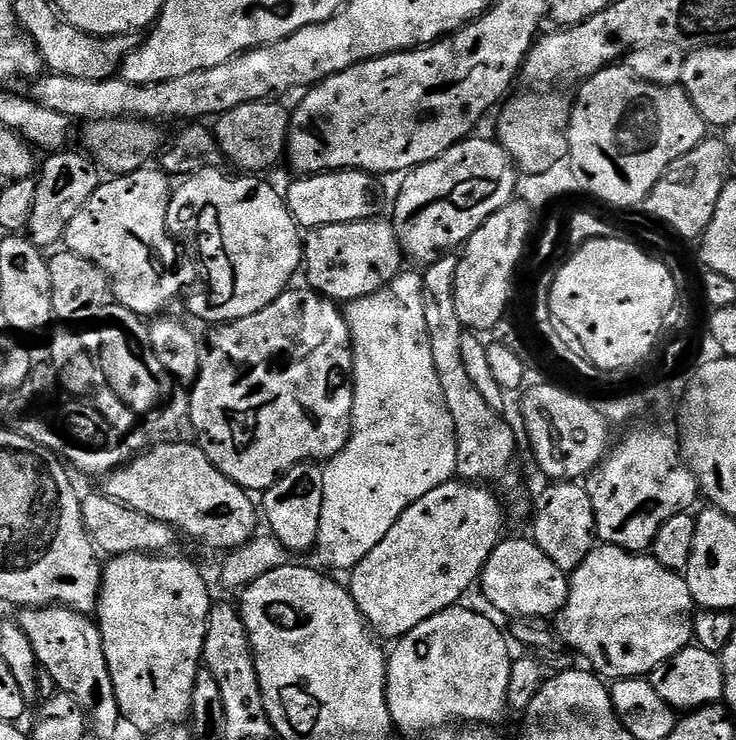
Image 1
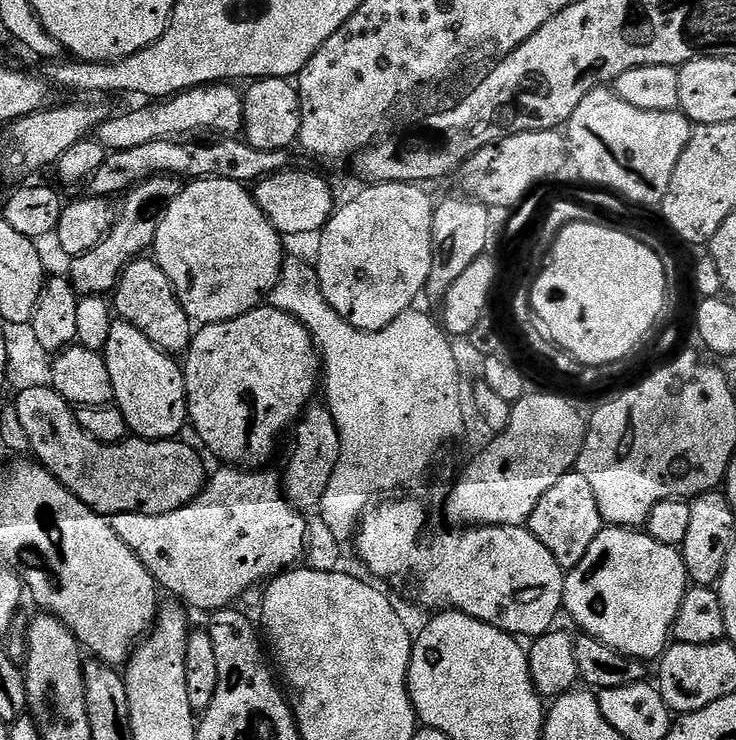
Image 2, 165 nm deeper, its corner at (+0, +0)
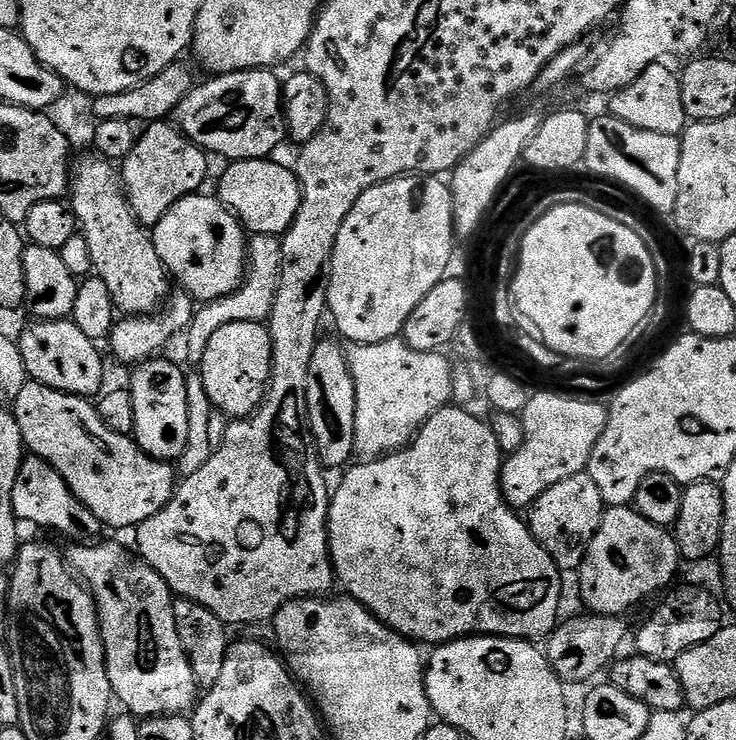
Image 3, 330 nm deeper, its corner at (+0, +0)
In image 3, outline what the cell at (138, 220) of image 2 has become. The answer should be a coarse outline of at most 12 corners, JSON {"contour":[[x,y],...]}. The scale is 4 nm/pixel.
{"contour":[[168,120],[149,123],[119,174],[155,226],[199,193],[210,156]]}

